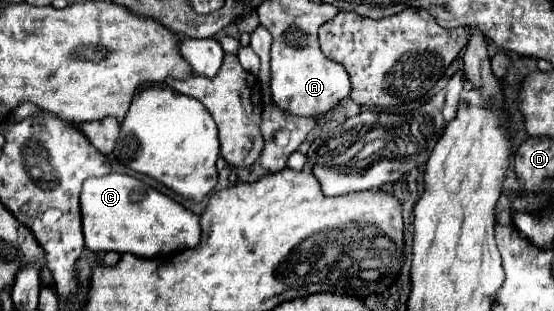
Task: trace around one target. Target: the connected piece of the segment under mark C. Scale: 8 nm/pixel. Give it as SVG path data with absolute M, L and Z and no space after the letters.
M108 173L84 181L80 195L82 233L90 251L132 253L136 257L166 257L190 249L200 241L198 215L162 195L132 175Z

